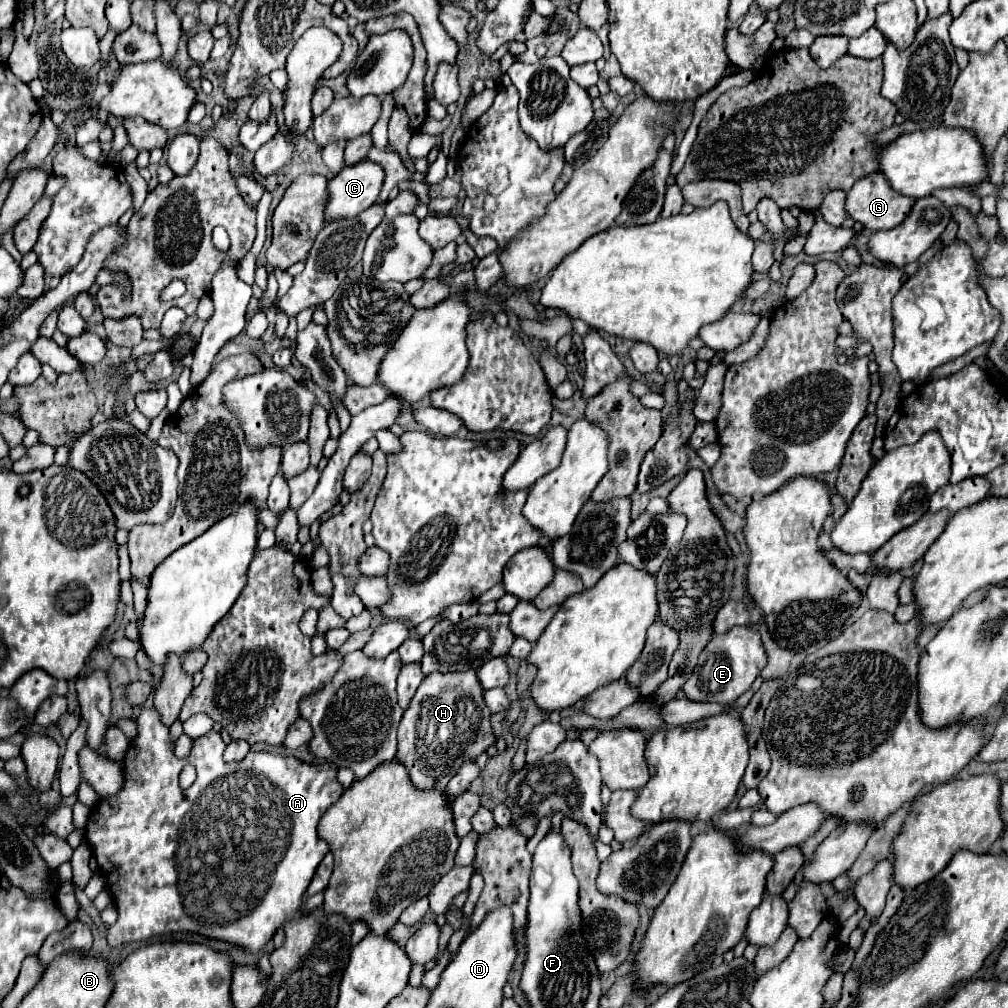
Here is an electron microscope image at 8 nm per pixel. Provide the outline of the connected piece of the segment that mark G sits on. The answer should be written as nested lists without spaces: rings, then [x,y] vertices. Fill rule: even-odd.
[[[876,171],[876,173],[870,173],[870,175],[858,179],[858,183],[848,191],[846,211],[854,221],[860,221],[864,227],[882,231],[882,229],[894,229],[896,225],[900,225],[910,215],[914,203],[916,203],[916,199],[910,199],[910,197],[894,191],[892,185],[888,183],[888,179],[884,177],[884,173]]]

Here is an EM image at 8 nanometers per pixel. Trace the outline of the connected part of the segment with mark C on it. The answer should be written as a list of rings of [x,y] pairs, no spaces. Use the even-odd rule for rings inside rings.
[[[362,159],[356,165],[344,167],[330,183],[330,201],[326,209],[326,221],[338,217],[354,217],[362,209],[370,207],[382,189],[384,167],[370,159]]]

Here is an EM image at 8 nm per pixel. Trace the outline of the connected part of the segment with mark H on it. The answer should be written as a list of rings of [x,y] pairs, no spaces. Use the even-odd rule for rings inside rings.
[[[476,669],[458,671],[458,673],[436,673],[434,671],[428,677],[424,677],[424,681],[418,687],[416,695],[412,697],[408,709],[404,711],[404,717],[398,725],[396,757],[400,761],[404,761],[408,773],[410,773],[410,779],[416,787],[446,789],[450,777],[454,775],[454,769],[458,769],[458,761],[464,761],[462,757],[466,753],[468,753],[468,757],[478,757],[494,743],[496,743],[496,737],[494,737],[492,725],[490,725],[490,709],[484,703],[484,689],[476,677]]]

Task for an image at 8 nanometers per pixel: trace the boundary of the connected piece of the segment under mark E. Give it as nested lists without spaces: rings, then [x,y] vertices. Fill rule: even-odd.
[[[746,625],[732,627],[722,635],[714,635],[708,641],[708,645],[700,651],[694,675],[688,677],[682,691],[692,701],[710,701],[710,703],[728,705],[750,689],[750,685],[760,675],[764,665],[766,665],[766,651],[762,647],[758,631]]]

